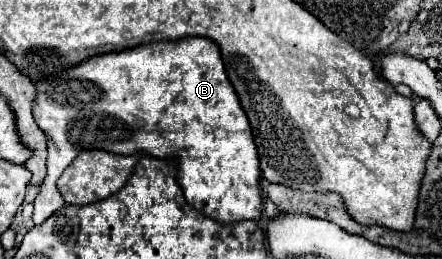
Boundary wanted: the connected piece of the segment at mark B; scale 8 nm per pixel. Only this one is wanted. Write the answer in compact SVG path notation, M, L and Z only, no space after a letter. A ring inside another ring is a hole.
M185 37L181 41L161 41L83 61L61 75L47 77L47 83L37 83L33 115L49 141L49 173L33 203L35 225L43 223L49 215L65 205L55 181L79 155L79 151L85 149L103 149L113 151L115 155L133 155L135 151L145 151L153 157L177 155L179 185L183 187L187 203L193 205L201 215L223 225L241 223L247 219L259 223L263 219L261 167L257 147L253 143L253 131L249 127L249 119L245 119L245 111L241 109L235 89L227 79L219 45L211 39Z

